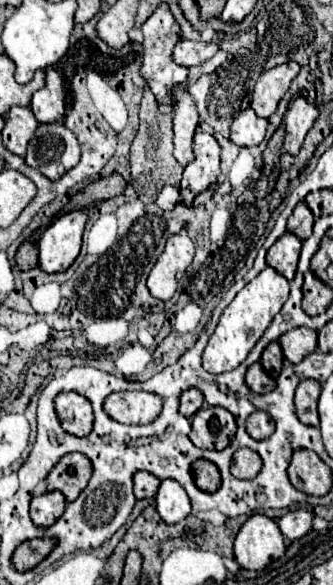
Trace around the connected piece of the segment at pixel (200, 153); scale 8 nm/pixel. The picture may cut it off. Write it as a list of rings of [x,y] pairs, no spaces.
[[[196,130],[194,156],[194,162],[184,168],[184,178],[180,182],[182,202],[186,206],[192,206],[196,194],[206,190],[220,176],[220,144],[212,134]]]

